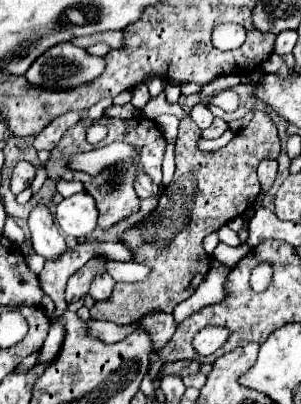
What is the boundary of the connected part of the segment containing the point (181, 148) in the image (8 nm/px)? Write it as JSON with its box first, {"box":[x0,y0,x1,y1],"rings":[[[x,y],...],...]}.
{"box":[91,111,279,323],"rings":[[[257,111],[251,123],[237,131],[235,137],[217,151],[201,151],[197,147],[199,137],[201,129],[197,123],[191,117],[183,117],[179,121],[179,135],[175,141],[177,171],[173,181],[159,195],[155,211],[151,211],[139,227],[121,235],[133,261],[147,265],[151,273],[147,279],[137,283],[115,283],[111,297],[91,307],[91,319],[131,323],[153,309],[171,313],[179,301],[193,295],[201,279],[209,273],[213,261],[213,257],[203,249],[203,239],[221,225],[243,215],[255,203],[261,193],[261,185],[257,181],[259,161],[279,157],[277,127],[271,123],[269,115],[261,111]]]}

